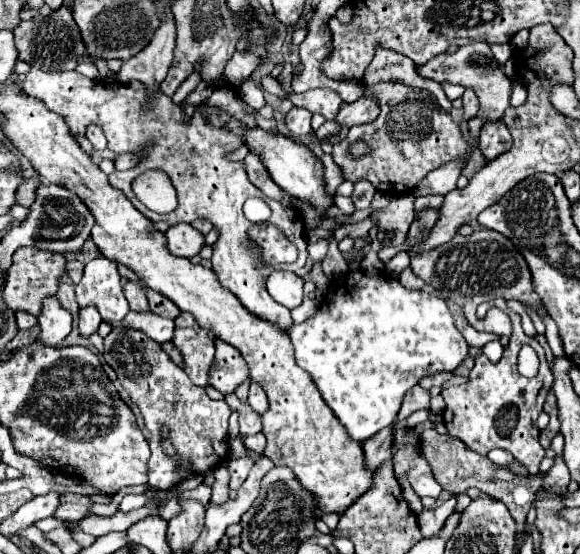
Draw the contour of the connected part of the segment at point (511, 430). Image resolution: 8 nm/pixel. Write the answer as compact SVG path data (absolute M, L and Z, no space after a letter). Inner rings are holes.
M493 300L493 302L481 304L477 308L477 316L485 316L487 310L493 306L501 308L511 318L513 334L509 336L509 344L503 348L503 356L499 362L491 362L487 356L479 354L475 358L475 366L469 374L467 384L447 388L445 392L441 392L443 400L447 404L447 408L443 412L443 420L449 430L449 436L459 438L465 446L469 446L469 450L475 450L477 454L487 456L487 452L491 448L507 448L507 450L511 450L515 460L521 462L521 466L525 466L529 470L529 474L537 474L539 472L537 466L545 456L545 450L539 444L537 416L543 410L545 398L553 384L553 376L551 376L547 358L545 358L543 346L535 338L531 338L523 332L521 316L515 314L513 310L509 310L505 306L505 300ZM523 344L529 344L539 354L541 366L539 366L539 374L535 378L525 378L517 372L517 354Z

